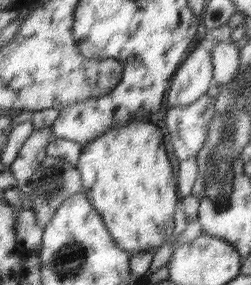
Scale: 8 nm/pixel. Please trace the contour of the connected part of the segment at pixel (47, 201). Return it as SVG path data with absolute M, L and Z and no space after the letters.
M46 157L25 184L32 187L29 210L35 213L41 227L51 222L65 199L84 192L80 171L63 158Z

